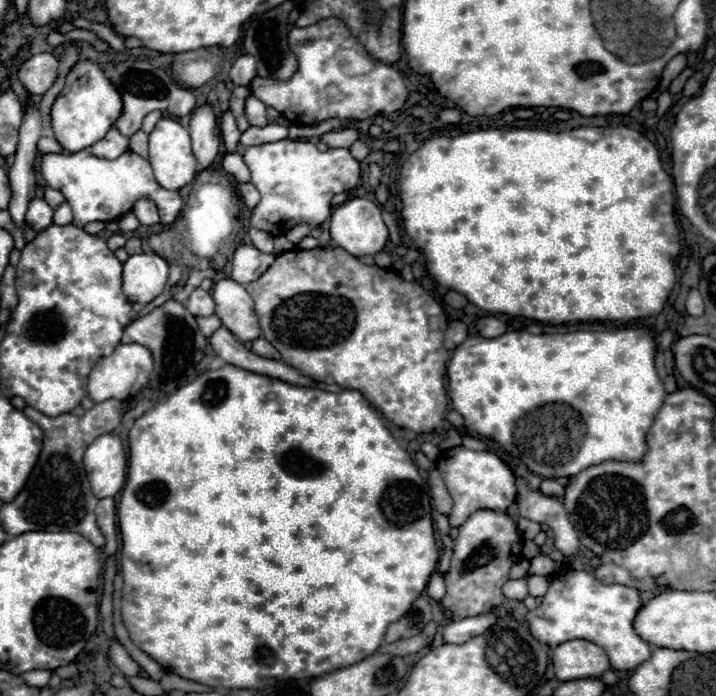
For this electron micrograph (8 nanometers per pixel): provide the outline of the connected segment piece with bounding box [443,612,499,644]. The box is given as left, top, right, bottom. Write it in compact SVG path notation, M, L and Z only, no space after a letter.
M495 612L479 614L473 618L451 620L445 626L443 638L445 638L445 642L451 642L451 644L463 644L463 642L471 640L473 636L479 636L479 634L491 630L496 625L497 620L499 620L499 616Z

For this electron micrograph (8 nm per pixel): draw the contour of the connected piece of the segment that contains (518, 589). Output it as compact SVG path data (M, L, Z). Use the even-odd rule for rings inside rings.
M507 580L503 586L503 594L509 600L523 600L527 596L527 582L523 580Z

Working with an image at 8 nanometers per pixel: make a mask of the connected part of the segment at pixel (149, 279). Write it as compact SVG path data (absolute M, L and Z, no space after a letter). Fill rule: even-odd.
M155 252L133 254L123 264L121 290L129 302L149 304L163 292L167 272L169 272L167 262Z

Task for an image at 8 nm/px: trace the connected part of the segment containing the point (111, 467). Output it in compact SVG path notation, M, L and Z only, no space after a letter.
M117 434L99 436L83 456L91 490L97 498L115 496L125 484L127 456Z

